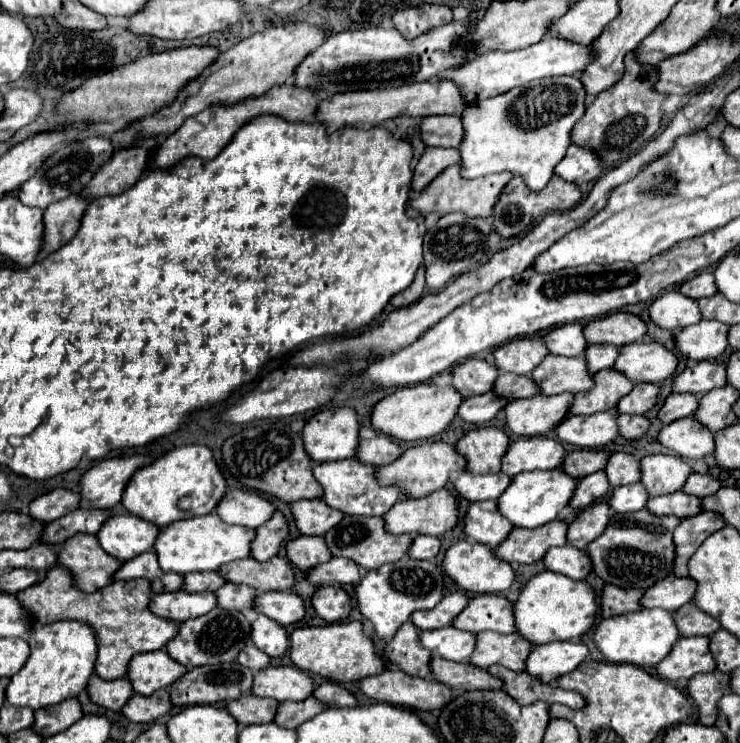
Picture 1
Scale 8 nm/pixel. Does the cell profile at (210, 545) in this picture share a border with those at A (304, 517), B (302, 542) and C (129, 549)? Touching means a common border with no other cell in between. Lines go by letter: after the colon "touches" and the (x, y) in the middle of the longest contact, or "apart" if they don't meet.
A: apart
B: apart
C: touches (155, 538)

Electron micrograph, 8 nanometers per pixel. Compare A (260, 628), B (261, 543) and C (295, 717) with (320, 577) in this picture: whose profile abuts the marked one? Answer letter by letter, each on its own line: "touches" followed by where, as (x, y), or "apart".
A: apart
B: apart
C: apart

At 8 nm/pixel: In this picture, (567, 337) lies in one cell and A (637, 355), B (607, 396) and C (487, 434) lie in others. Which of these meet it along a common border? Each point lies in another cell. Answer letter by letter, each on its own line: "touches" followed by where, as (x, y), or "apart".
A: apart
B: apart
C: apart

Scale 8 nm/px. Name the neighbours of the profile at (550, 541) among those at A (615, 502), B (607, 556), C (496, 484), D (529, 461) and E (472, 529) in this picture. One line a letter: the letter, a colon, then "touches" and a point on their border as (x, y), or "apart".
A: apart
B: apart
C: apart
D: apart
E: touches (503, 538)

